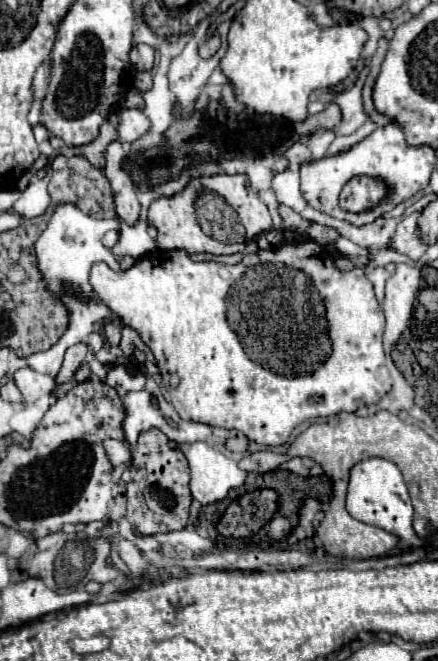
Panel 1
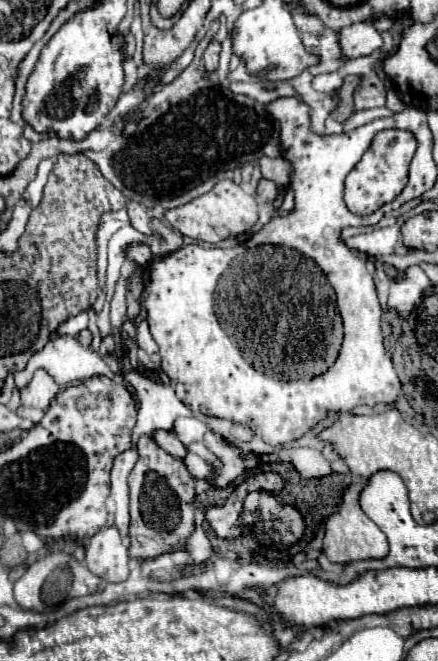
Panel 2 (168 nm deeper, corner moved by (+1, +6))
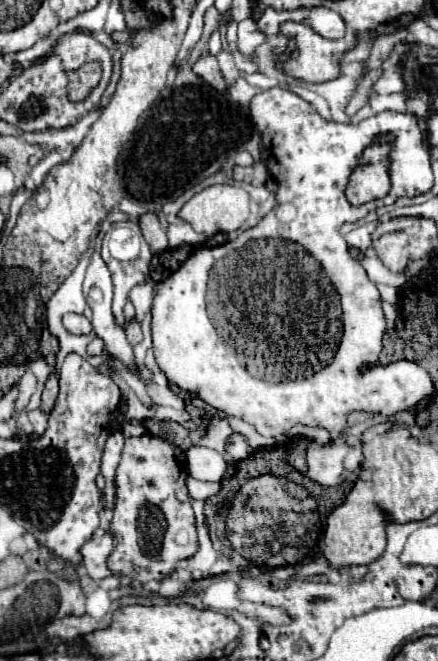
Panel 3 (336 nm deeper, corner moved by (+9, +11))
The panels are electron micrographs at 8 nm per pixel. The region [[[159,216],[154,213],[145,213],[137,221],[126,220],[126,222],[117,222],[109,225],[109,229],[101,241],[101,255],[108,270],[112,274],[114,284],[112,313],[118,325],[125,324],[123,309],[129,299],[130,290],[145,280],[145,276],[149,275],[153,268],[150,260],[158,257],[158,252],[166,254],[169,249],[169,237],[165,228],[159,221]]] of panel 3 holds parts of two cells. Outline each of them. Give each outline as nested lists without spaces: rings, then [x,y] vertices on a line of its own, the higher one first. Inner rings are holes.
[[[150,212],[143,214],[137,220],[150,251],[156,257],[158,257],[158,252],[163,252],[164,255],[169,249],[169,237],[161,221],[159,221],[159,216]]]
[[[128,219],[126,222],[122,221],[109,225],[103,239],[101,241],[101,255],[112,274],[114,284],[112,313],[114,313],[117,324],[122,326],[125,324],[123,309],[129,299],[130,290],[136,284],[145,280],[146,275],[149,275],[153,268],[153,263],[150,265],[150,260],[155,259],[155,256],[150,251],[137,221],[132,222]]]

